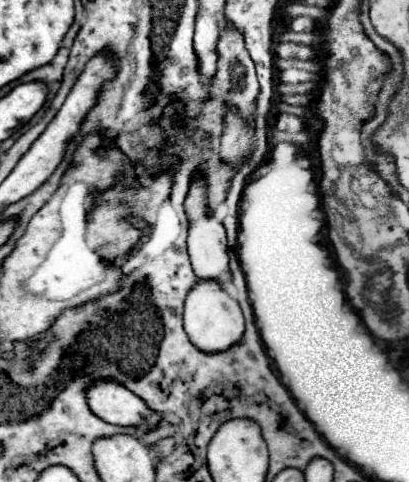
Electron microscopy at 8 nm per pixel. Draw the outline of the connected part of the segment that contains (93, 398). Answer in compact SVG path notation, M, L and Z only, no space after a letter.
M115 380L95 382L87 392L87 400L91 410L109 424L155 430L161 422L159 412L153 412L139 396Z

